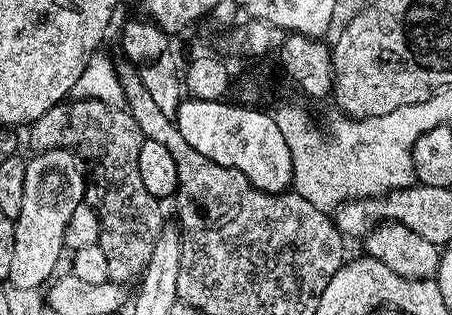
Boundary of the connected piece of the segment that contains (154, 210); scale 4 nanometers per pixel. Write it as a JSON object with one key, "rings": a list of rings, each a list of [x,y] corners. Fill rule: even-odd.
{"rings":[[[70,98],[47,109],[28,131],[38,152],[62,146],[93,166],[91,195],[97,198],[95,210],[101,222],[99,244],[107,257],[108,282],[132,284],[144,271],[147,261],[151,261],[151,249],[155,249],[161,226],[167,222],[166,216],[161,216],[162,204],[147,193],[139,177],[139,149],[143,149],[146,137],[139,125],[135,125],[135,117],[125,107],[103,105],[103,101],[94,99]]]}

